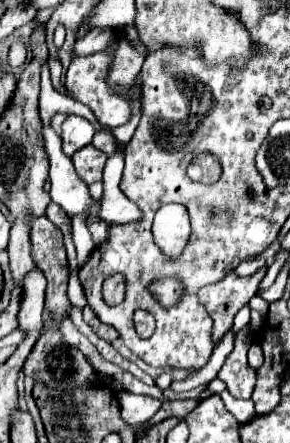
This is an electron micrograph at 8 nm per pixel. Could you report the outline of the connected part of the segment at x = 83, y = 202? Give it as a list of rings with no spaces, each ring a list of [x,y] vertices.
[[[42,122],[42,132],[40,132],[40,134],[42,134],[42,138],[44,138],[44,150],[46,150],[48,160],[50,160],[50,182],[52,182],[50,196],[52,196],[52,202],[54,202],[54,204],[58,204],[58,206],[60,206],[60,208],[70,216],[70,218],[72,218],[74,214],[78,214],[78,212],[90,210],[90,218],[86,220],[88,230],[92,232],[96,246],[98,246],[98,244],[102,244],[102,242],[108,238],[108,228],[110,228],[110,224],[106,224],[106,222],[98,220],[100,202],[94,202],[94,200],[90,198],[88,184],[84,184],[84,182],[80,180],[80,176],[78,176],[78,174],[76,174],[76,170],[74,170],[72,160],[62,152],[62,140],[60,140],[60,136],[52,130],[52,126]]]

